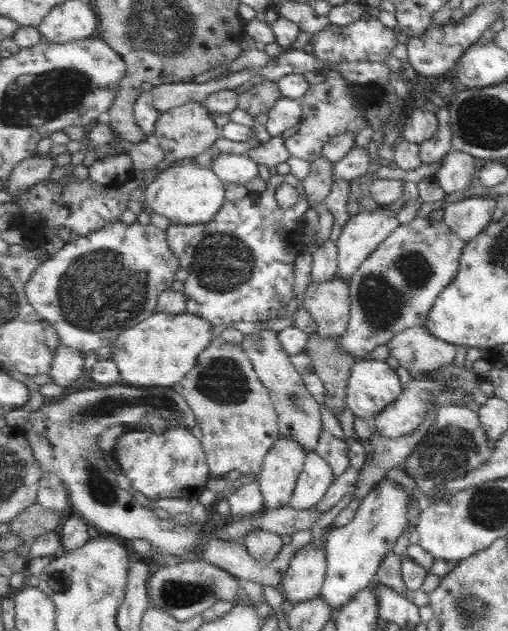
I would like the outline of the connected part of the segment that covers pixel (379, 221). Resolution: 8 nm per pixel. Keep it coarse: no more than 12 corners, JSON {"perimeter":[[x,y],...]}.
{"perimeter":[[360,208],[337,242],[349,282],[401,225],[397,213]]}

